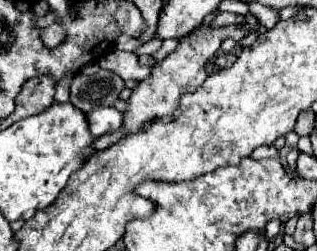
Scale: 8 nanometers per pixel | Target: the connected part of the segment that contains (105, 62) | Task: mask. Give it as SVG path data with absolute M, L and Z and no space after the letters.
M112 49L112 51L104 53L104 57L100 57L100 67L118 73L124 81L128 81L128 79L142 81L142 79L148 79L152 75L152 71L148 67L138 65L138 59L134 53L120 51L120 49Z

